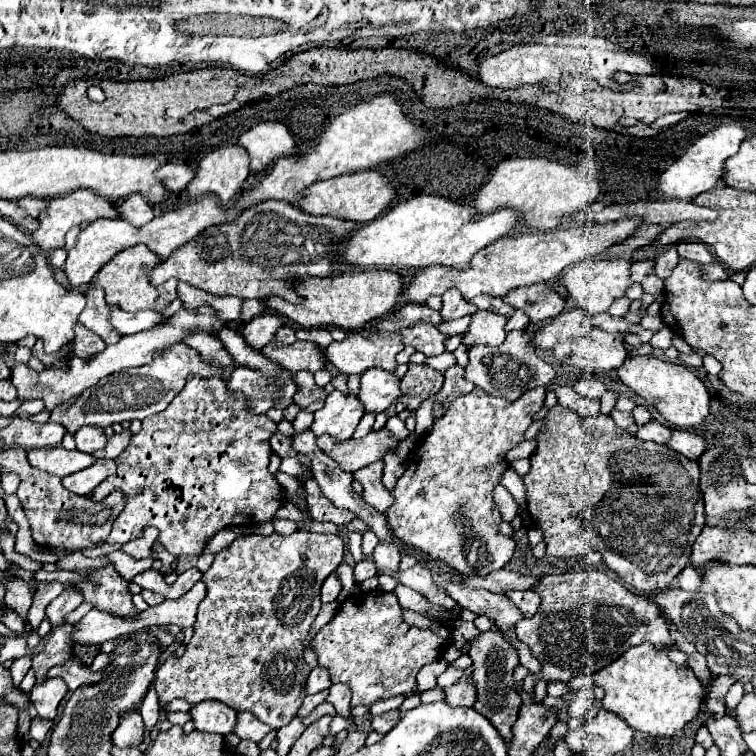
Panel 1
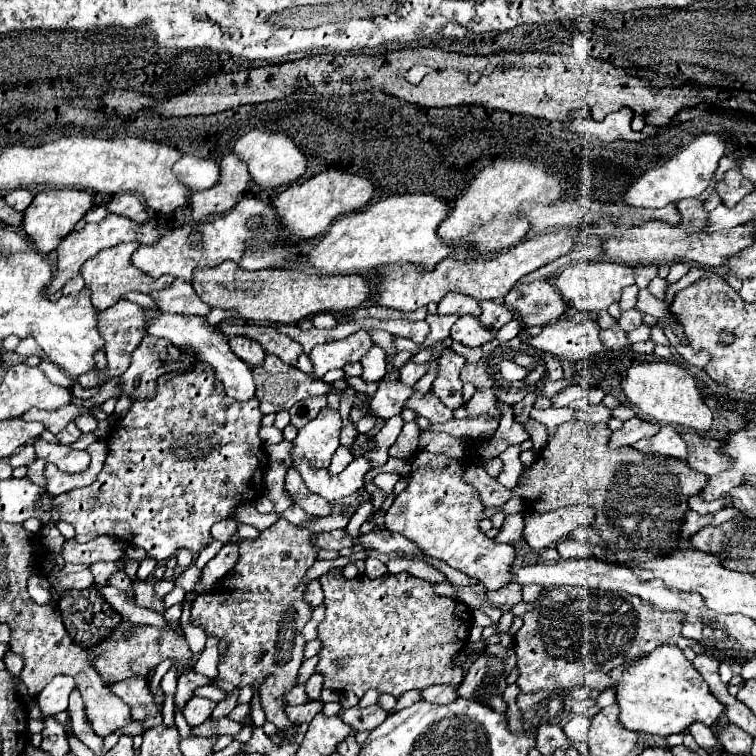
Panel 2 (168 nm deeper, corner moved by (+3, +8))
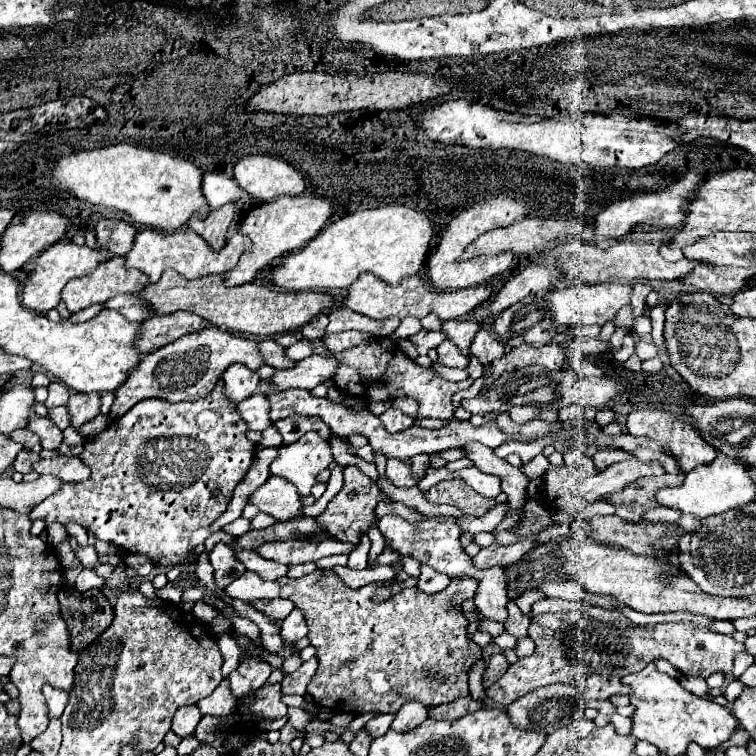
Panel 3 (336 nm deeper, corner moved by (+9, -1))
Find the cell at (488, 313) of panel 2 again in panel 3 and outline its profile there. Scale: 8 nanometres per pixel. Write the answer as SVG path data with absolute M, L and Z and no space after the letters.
M479 327L479 331L475 333L475 339L471 343L471 353L485 365L485 363L491 363L493 359L497 359L499 355L503 355L505 351L493 333L489 333L485 327Z

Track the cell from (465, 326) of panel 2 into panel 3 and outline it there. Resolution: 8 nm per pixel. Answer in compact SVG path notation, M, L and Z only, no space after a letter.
M445 339L439 347L437 347L437 361L443 363L445 367L459 367L463 369L469 363L469 357L463 355L459 351L459 347L455 347L455 343L451 343L449 339Z

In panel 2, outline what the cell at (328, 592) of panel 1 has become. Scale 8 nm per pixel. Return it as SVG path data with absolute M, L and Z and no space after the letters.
M313 580L307 590L305 590L305 602L309 602L309 606L317 608L319 604L323 604L323 590L321 590L321 584L319 580Z

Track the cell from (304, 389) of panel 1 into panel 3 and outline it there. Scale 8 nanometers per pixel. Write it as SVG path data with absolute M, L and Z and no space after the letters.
M291 415L287 419L281 419L277 425L279 433L283 435L283 443L291 445L295 441L301 439L301 435L305 435L307 431L317 431L323 439L329 439L331 429L327 427L327 423L323 423L323 419L319 417L305 417L305 415Z

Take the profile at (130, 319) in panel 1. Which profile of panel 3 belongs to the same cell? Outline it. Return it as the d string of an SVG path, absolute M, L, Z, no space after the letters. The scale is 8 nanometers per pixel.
M251 395L249 399L243 399L235 405L237 413L247 421L249 429L257 429L257 431L263 431L271 425L271 419L269 419L269 407L267 407L267 399L265 395Z

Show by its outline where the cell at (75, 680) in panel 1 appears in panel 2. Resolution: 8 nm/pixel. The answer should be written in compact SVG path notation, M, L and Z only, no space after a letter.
M131 678L127 682L119 682L111 686L111 692L117 694L125 704L131 708L131 718L137 722L143 722L145 730L151 730L153 726L163 724L161 708L155 706L153 696L149 694L149 686L145 686L143 678Z

